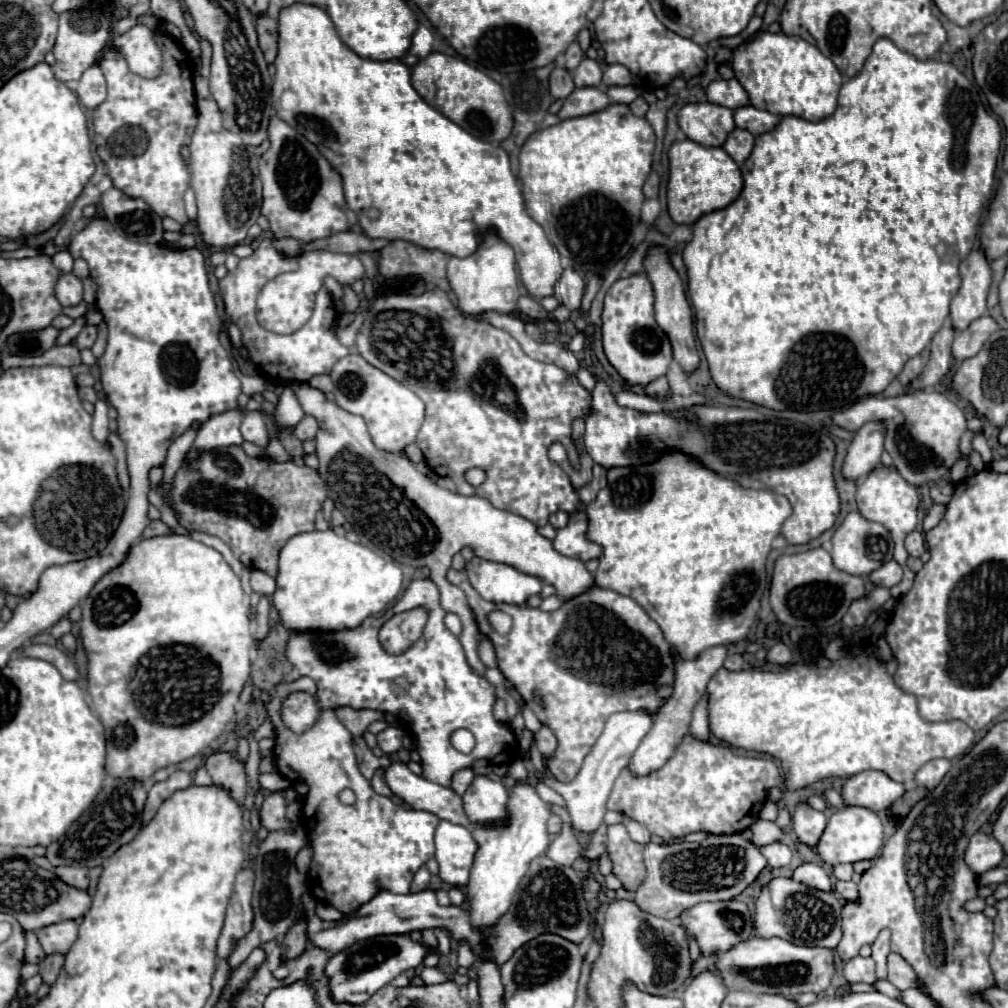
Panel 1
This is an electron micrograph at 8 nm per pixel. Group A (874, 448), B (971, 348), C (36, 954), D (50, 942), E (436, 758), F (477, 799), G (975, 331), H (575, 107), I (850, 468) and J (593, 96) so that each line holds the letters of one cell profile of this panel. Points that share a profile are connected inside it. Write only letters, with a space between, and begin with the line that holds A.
A I
B G
C
D
E
F
H J

